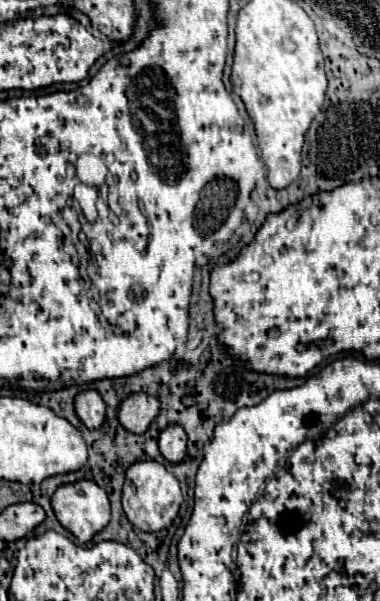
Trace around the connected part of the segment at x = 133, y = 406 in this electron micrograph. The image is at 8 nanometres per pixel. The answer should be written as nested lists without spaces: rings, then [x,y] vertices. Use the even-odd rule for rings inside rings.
[[[133,393],[121,403],[119,421],[131,433],[145,433],[159,415],[159,399],[147,393]]]

